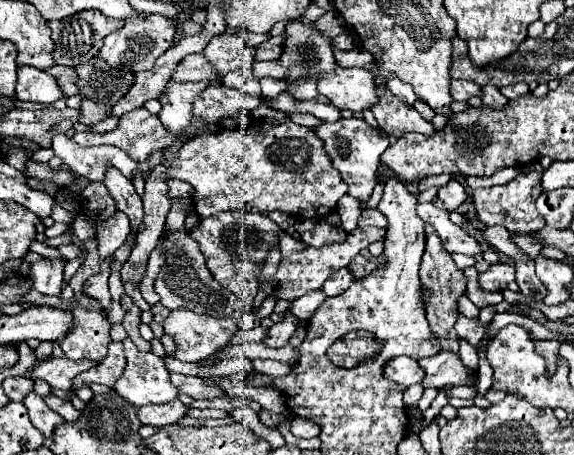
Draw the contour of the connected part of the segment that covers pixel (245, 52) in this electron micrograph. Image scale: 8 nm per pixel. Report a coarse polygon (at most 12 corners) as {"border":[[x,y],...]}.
{"border":[[216,36],[204,48],[220,82],[232,70],[252,68],[254,48],[238,36]]}

